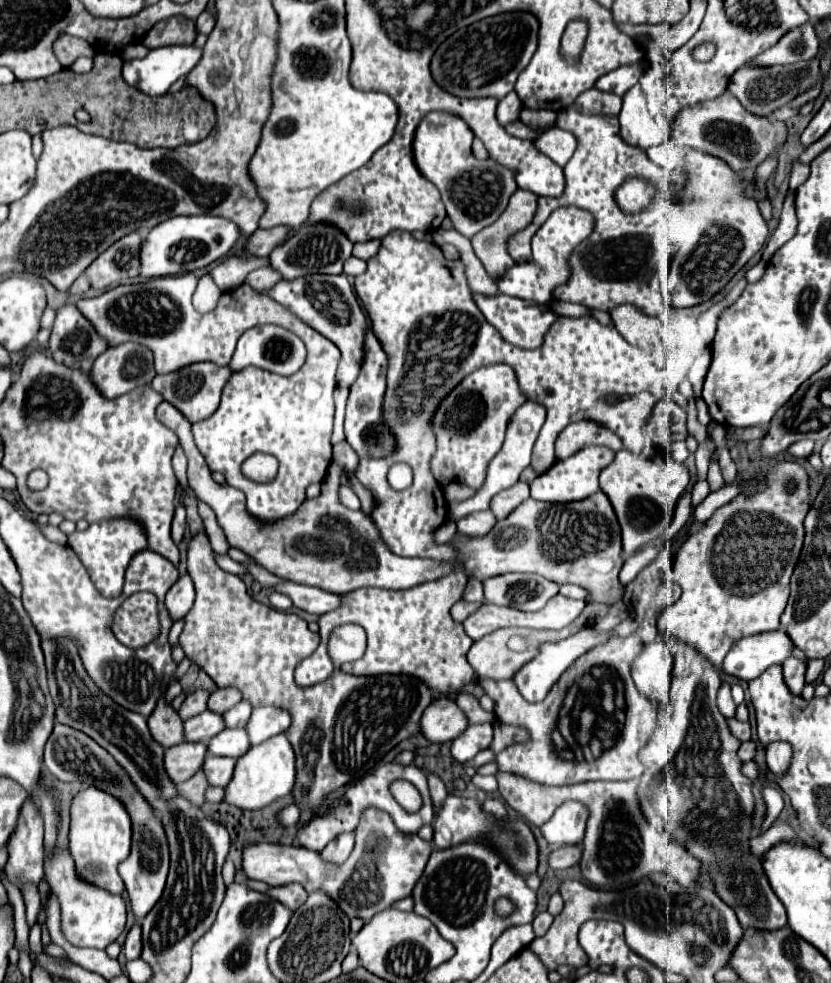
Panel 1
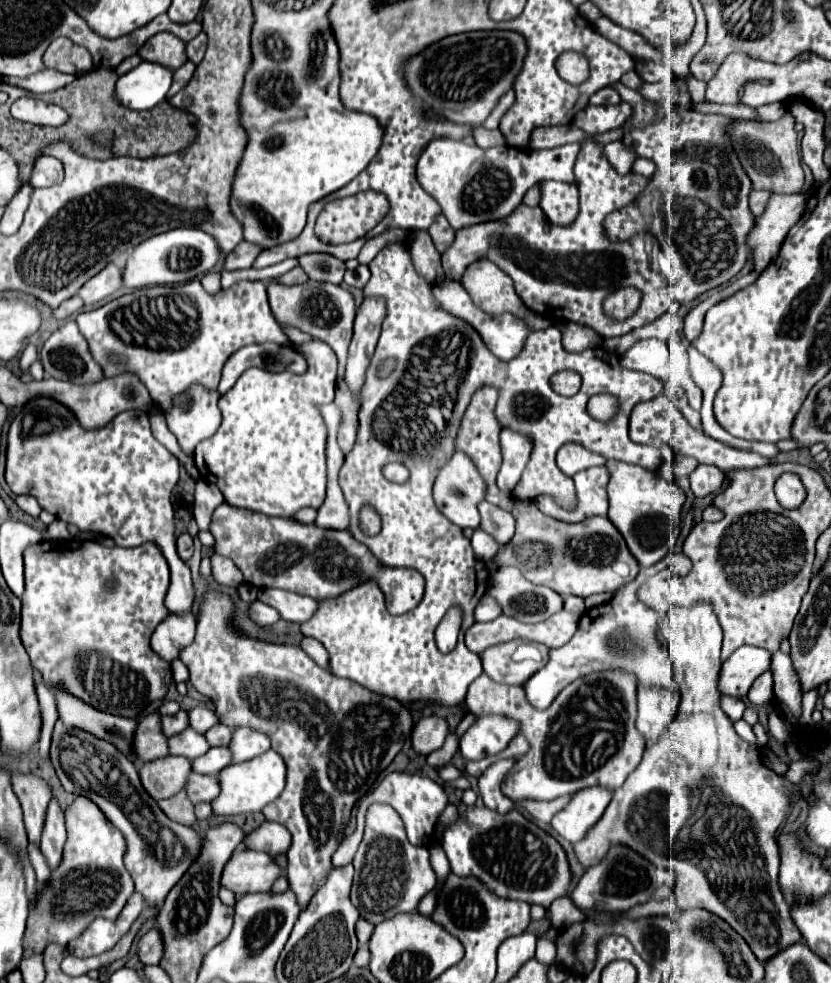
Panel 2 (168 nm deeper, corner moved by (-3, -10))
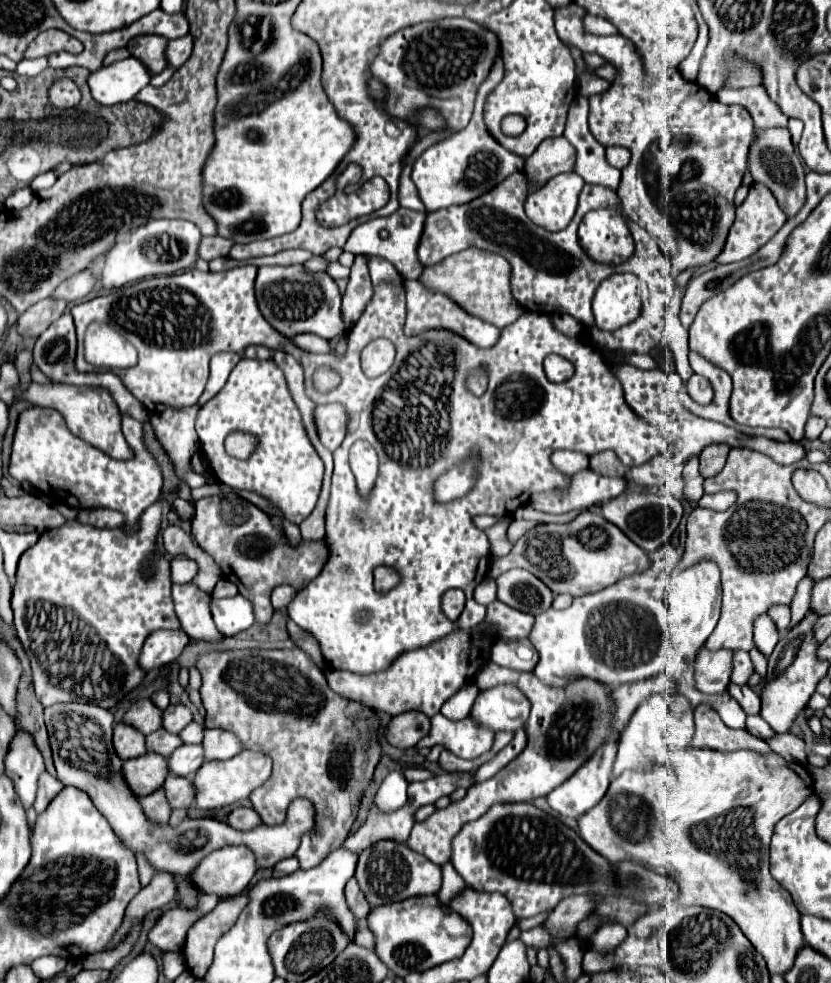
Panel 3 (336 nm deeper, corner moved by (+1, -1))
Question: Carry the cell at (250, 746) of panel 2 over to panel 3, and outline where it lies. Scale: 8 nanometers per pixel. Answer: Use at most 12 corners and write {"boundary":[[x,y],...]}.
{"boundary":[[204,730],[204,760],[228,760],[242,752],[226,730]]}

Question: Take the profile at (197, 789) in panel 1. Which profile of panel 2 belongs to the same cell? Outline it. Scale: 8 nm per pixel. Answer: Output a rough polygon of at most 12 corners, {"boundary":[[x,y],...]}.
{"boundary":[[186,791],[158,801],[160,809],[182,825],[194,825],[194,803]]}

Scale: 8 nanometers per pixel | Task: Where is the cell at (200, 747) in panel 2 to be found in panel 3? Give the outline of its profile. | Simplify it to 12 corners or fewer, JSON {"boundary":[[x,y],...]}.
{"boundary":[[166,730],[146,736],[148,752],[170,756],[182,740]]}

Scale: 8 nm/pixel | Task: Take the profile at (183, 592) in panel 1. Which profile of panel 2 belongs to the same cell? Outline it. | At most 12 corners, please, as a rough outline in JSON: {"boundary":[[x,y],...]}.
{"boundary":[[170,613],[152,647],[168,663],[192,643],[196,617]]}

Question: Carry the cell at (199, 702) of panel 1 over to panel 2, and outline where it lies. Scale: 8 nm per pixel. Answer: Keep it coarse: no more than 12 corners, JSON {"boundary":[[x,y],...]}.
{"boundary":[[178,711],[162,717],[162,727],[168,737],[178,735],[188,727],[188,713]]}

